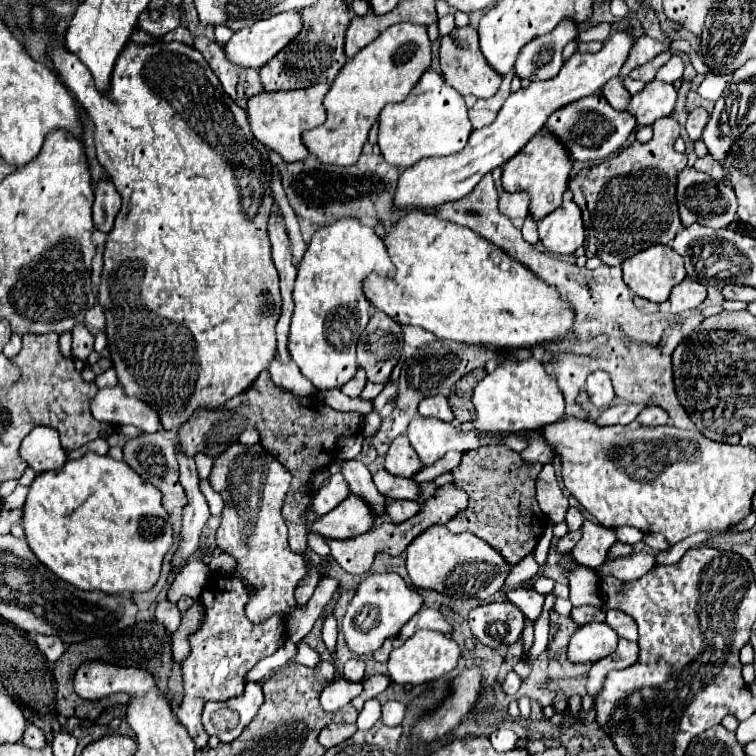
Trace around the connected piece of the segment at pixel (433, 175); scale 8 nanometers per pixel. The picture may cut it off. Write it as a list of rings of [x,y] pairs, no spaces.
[[[619,31],[603,43],[603,49],[599,53],[593,53],[593,55],[575,53],[561,67],[557,77],[547,79],[547,81],[531,81],[527,87],[521,87],[519,91],[511,93],[503,109],[499,111],[497,119],[489,127],[475,129],[463,151],[449,155],[449,157],[421,159],[413,167],[407,167],[397,181],[393,207],[395,209],[437,207],[437,205],[457,201],[469,195],[475,189],[475,183],[483,179],[483,175],[491,173],[495,167],[505,165],[509,159],[513,159],[529,143],[529,139],[543,129],[545,121],[557,109],[581,97],[597,93],[609,79],[617,77],[633,43],[635,43],[635,37],[631,37],[629,31]]]

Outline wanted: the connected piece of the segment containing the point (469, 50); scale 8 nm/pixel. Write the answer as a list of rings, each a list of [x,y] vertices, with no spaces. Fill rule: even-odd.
[[[459,27],[453,29],[447,37],[443,37],[439,57],[445,81],[451,83],[451,87],[455,87],[461,95],[475,95],[477,99],[489,99],[497,93],[501,75],[497,71],[491,71],[491,67],[487,67],[487,61],[483,59],[483,53],[479,49],[477,31],[473,27]]]

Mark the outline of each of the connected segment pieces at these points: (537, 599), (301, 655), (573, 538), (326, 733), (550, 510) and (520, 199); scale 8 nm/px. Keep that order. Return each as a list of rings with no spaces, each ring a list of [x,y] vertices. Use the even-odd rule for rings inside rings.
[[[513,589],[509,591],[509,599],[513,605],[517,605],[529,619],[537,619],[541,615],[543,607],[543,595],[539,595],[535,589]]]
[[[302,640],[297,643],[297,655],[289,663],[299,663],[311,667],[317,661],[319,661],[319,654]]]
[[[581,529],[567,533],[563,539],[559,539],[559,551],[571,551],[579,543],[579,539],[581,539]]]
[[[331,723],[331,725],[327,725],[327,727],[321,729],[321,733],[319,733],[319,743],[321,743],[325,749],[329,749],[329,747],[339,745],[341,741],[349,739],[355,731],[357,731],[355,725],[347,725],[347,723]]]
[[[543,465],[543,471],[539,473],[539,479],[537,479],[537,501],[539,501],[541,511],[547,513],[553,523],[565,521],[565,513],[567,513],[569,501],[563,495],[563,491],[559,489],[553,465]]]
[[[505,193],[499,199],[499,211],[509,219],[525,219],[529,211],[529,195],[527,193]]]

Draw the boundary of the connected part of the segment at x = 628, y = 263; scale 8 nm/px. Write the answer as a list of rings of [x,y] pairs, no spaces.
[[[655,245],[639,251],[631,259],[623,261],[623,281],[639,297],[663,303],[669,299],[671,289],[683,281],[683,259],[671,251],[671,247]]]

